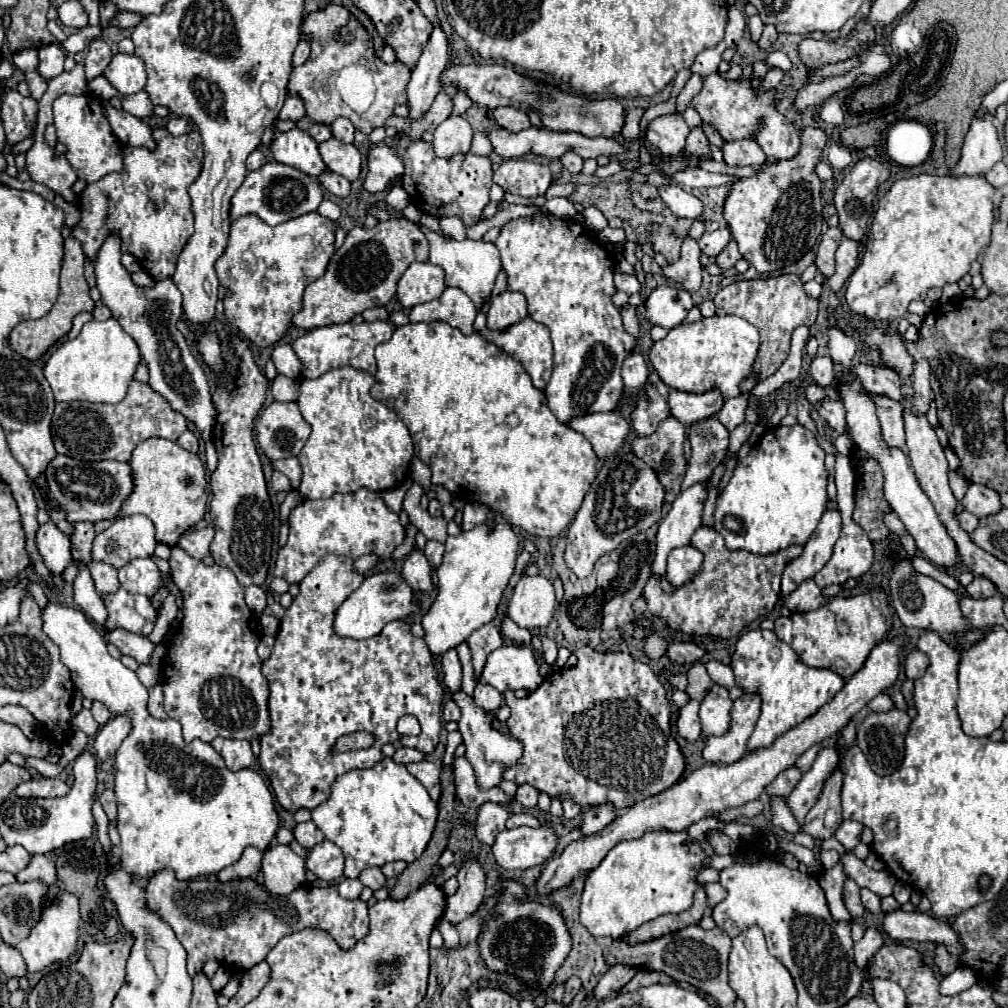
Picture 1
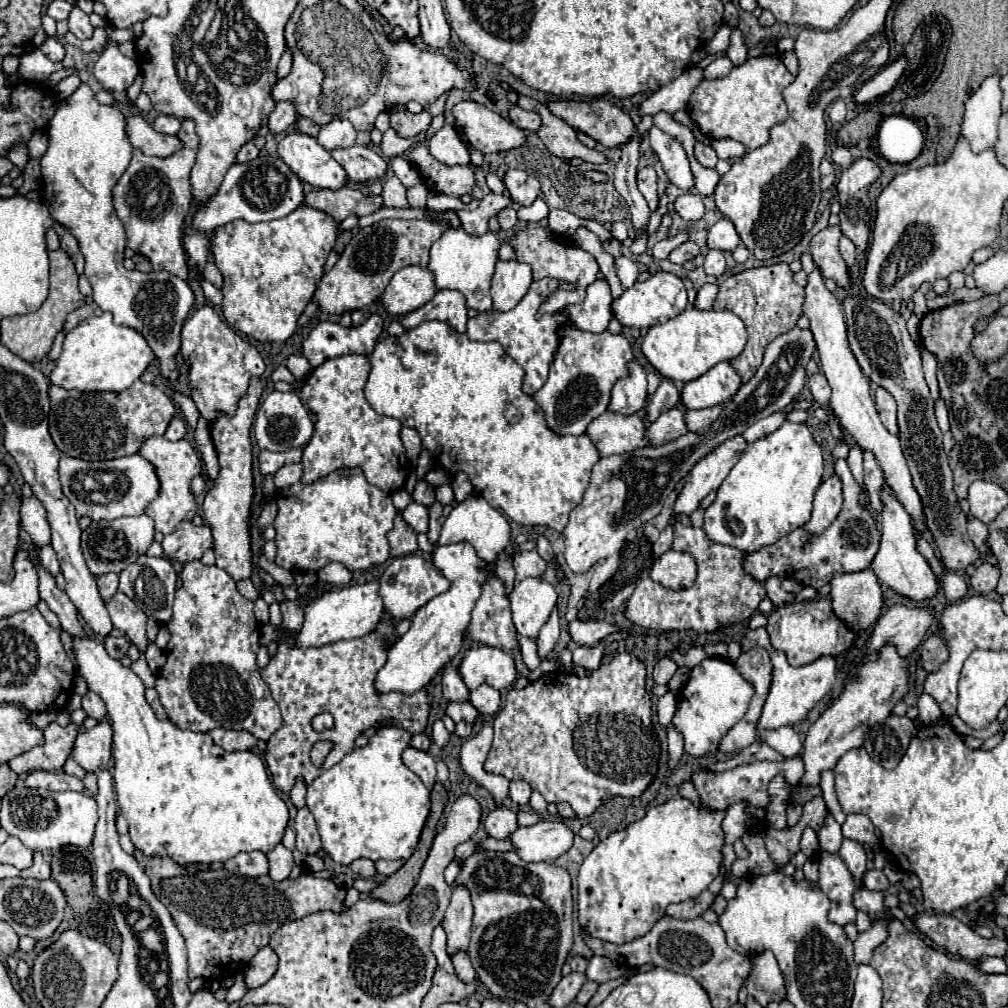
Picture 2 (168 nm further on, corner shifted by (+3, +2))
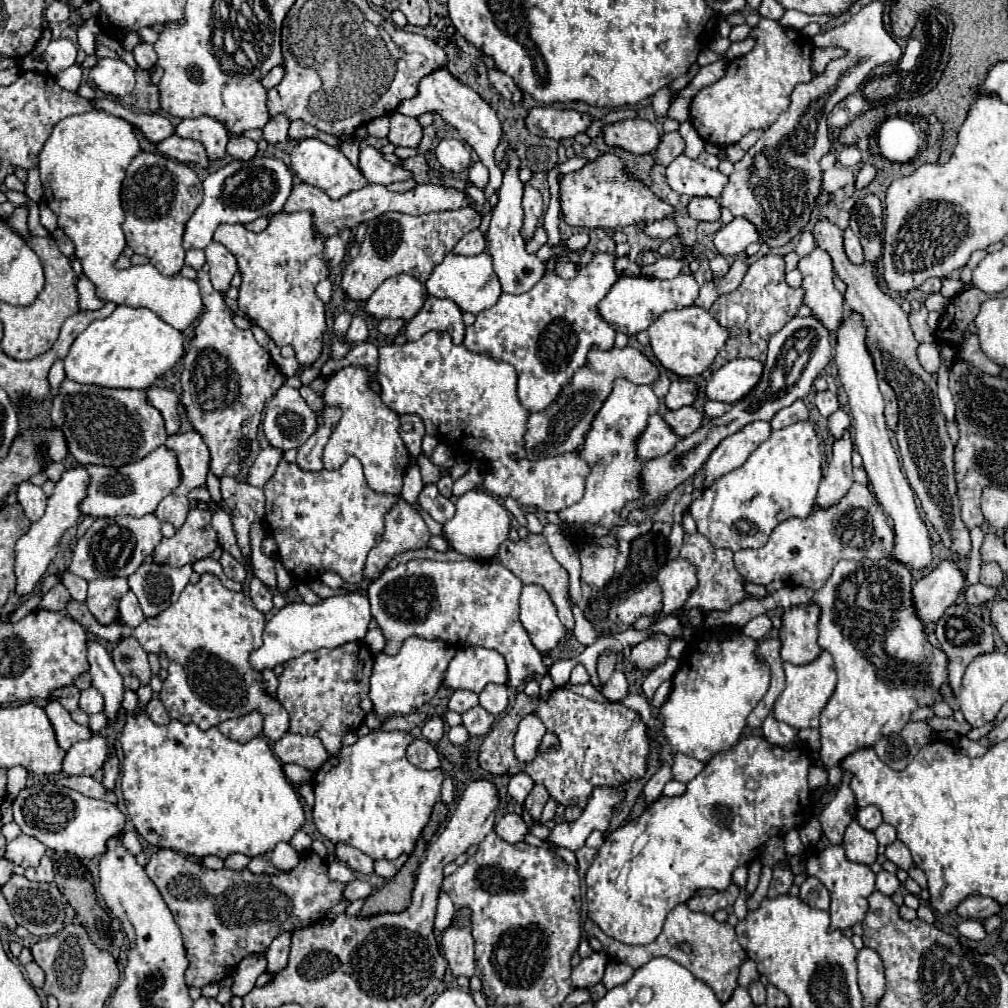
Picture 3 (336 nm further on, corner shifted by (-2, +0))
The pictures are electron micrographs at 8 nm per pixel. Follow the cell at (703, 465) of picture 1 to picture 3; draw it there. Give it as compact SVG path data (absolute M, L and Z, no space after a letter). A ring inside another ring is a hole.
M710 400L710 402L706 402L706 406L704 406L704 414L710 416L710 418L718 418L718 416L726 414L730 408L732 408L732 406L726 404L726 402L714 402L714 400Z

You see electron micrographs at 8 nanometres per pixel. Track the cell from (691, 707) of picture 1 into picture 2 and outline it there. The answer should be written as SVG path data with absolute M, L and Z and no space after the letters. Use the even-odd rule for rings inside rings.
M669 724L667 728L667 736L669 736L669 766L675 766L683 754L683 740L681 740L681 732L677 732L673 728L673 724Z

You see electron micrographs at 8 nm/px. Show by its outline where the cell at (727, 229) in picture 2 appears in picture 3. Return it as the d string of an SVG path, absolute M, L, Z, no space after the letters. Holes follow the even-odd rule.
M734 218L714 234L714 246L722 256L736 256L758 240L758 230L754 230L754 224L746 218Z

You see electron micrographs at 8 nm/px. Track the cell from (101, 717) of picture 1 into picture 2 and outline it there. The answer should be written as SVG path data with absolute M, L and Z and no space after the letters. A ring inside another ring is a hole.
M87 692L83 696L83 710L87 712L89 718L95 718L95 720L103 720L107 714L103 700L95 692Z

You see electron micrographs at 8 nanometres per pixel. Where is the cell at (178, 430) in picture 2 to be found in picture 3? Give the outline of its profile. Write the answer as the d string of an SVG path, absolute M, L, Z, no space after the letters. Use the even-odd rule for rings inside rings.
M152 386L152 388L148 388L146 398L148 398L148 404L156 406L156 410L162 414L164 424L166 424L166 432L176 434L180 428L180 414L178 414L180 398L176 396L176 392L168 390L168 388Z

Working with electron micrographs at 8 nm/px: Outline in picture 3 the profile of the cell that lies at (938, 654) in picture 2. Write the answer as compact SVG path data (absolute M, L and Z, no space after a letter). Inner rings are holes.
M952 604L950 608L946 608L946 612L942 614L942 618L936 622L936 636L940 642L940 648L948 654L948 670L950 670L950 686L952 686L952 694L958 696L960 694L960 680L964 670L968 668L968 664L986 652L994 652L994 630L988 622L982 620L982 616L974 614L968 606L962 604Z

